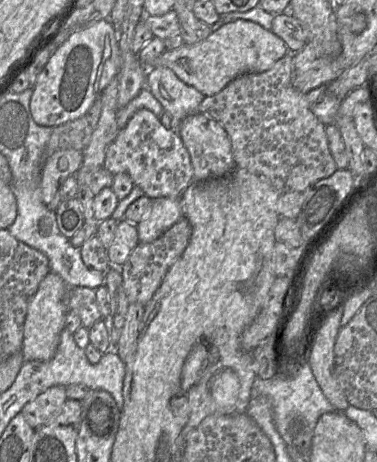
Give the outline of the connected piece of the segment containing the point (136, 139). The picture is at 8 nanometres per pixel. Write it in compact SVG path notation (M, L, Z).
M139 109L129 119L126 126L119 130L115 139L105 151L103 168L111 174L126 173L134 186L139 187L143 194L150 199L162 197L179 198L182 192L194 182L194 172L190 155L184 146L181 137L170 128L165 128L153 112L148 109Z

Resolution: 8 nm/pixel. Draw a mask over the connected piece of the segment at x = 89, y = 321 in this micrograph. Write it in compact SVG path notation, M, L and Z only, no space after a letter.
M80 286L69 287L66 296L68 311L75 311L81 319L82 326L87 328L102 319L95 290Z

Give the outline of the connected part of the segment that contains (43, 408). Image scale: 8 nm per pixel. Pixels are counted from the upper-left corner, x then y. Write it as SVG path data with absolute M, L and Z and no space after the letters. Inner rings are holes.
M53 386L25 404L21 414L27 423L36 429L52 420L67 399L66 386Z

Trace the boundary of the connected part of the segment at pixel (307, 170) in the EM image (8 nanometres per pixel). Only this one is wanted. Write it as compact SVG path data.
M288 52L269 70L242 74L219 93L204 97L199 105L199 112L215 119L227 132L236 167L267 179L280 192L303 192L338 169L329 149L326 126L311 111L305 94L292 86L292 71L293 54Z

